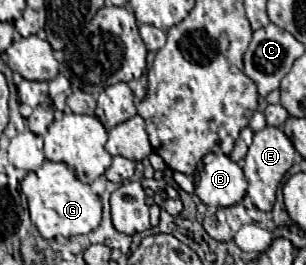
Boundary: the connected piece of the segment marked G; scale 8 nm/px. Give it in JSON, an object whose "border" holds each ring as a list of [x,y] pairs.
{"border":[[[45,160],[41,168],[35,172],[27,172],[27,176],[21,182],[21,191],[25,192],[29,202],[31,220],[41,232],[43,238],[51,240],[55,236],[77,236],[87,234],[95,230],[101,222],[101,200],[99,196],[89,188],[89,184],[83,184],[73,168],[69,168],[63,162],[51,162]]]}

